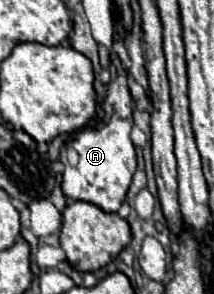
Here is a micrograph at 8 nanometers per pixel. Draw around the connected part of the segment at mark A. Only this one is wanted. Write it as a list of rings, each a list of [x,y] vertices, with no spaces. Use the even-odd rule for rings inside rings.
[[[114,61],[114,77],[108,83],[106,99],[102,103],[104,117],[98,125],[84,127],[76,137],[71,139],[67,146],[73,147],[75,164],[66,164],[62,175],[62,193],[74,201],[88,201],[100,207],[106,213],[114,213],[120,209],[126,191],[130,187],[132,175],[136,171],[136,151],[130,141],[132,129],[132,95],[126,81],[126,71]]]

